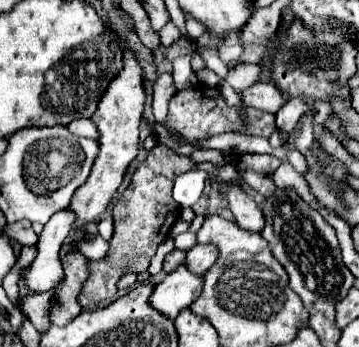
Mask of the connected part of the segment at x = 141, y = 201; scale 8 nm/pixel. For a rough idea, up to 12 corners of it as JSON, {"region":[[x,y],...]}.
{"region":[[162,144],[114,204],[114,236],[90,262],[82,308],[146,272],[178,220],[174,178],[190,158]]}

